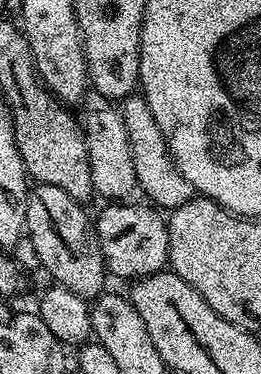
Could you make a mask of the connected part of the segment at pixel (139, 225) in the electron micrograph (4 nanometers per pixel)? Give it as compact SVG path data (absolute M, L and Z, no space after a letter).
M127 204L106 205L109 207L95 218L106 271L113 278L115 276L129 278L128 280L140 280L152 274L162 273L169 261L169 227L166 219L149 204L123 205Z

